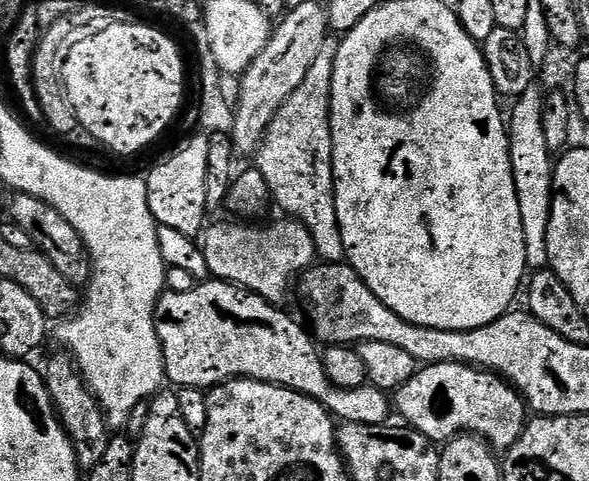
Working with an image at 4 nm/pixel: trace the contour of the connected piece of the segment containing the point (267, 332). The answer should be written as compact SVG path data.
M216 278L198 283L184 294L162 292L157 306L157 333L161 335L168 383L177 384L173 386L178 389L208 390L229 380L262 380L302 392L324 404L330 416L346 424L386 423L389 412L391 416L390 393L368 382L362 388L336 388L330 384L318 341L300 319L292 320L273 304L272 299Z

